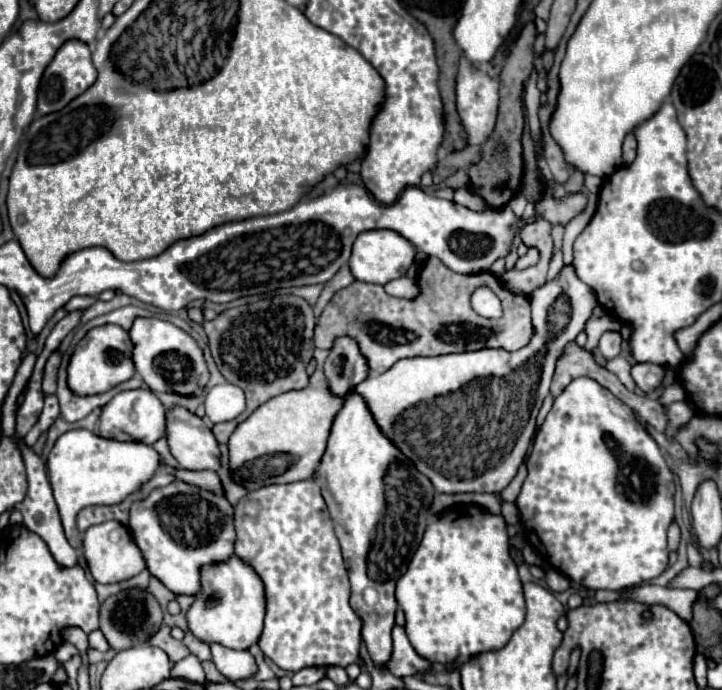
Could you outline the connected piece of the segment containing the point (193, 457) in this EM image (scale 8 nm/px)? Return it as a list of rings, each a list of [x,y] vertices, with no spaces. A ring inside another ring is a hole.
[[[181,406],[167,410],[167,442],[185,470],[217,472],[221,468],[221,450],[213,432],[199,416]]]

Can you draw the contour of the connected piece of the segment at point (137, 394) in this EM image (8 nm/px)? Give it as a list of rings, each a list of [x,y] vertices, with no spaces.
[[[147,388],[119,392],[107,406],[103,406],[99,434],[103,438],[113,438],[113,440],[123,440],[123,442],[133,440],[133,442],[153,444],[161,436],[165,436],[165,406]]]

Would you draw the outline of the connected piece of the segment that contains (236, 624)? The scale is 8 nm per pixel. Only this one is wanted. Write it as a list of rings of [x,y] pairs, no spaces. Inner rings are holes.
[[[231,556],[229,562],[203,568],[201,584],[203,592],[195,596],[195,604],[187,610],[189,630],[203,642],[219,642],[233,650],[247,650],[251,644],[257,644],[263,630],[265,592],[255,570]]]

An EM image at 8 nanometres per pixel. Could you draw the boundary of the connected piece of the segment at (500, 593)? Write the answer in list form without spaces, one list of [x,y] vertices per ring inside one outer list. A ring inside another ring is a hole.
[[[475,504],[449,508],[439,520],[427,524],[423,540],[415,550],[407,572],[396,582],[395,597],[399,608],[405,612],[405,632],[411,646],[429,662],[447,664],[459,656],[469,658],[503,648],[525,620],[523,584],[517,564],[509,554],[505,518]]]

